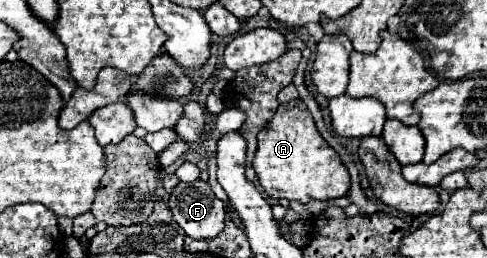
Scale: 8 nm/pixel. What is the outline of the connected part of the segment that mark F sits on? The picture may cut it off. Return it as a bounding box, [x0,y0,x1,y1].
[169,181,225,239]

